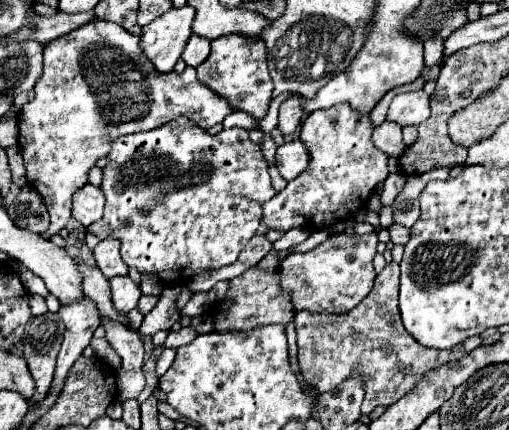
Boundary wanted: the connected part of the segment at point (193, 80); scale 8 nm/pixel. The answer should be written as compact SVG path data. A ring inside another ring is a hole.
M92 20L82 28L44 46L44 74L34 86L36 98L20 108L18 142L24 156L28 184L40 192L50 214L50 226L42 232L46 240L60 234L60 230L64 230L64 226L68 224L72 194L88 184L90 168L96 166L102 156L108 156L112 140L124 134L158 128L178 116L186 116L200 128L208 130L220 124L232 112L224 98L216 96L198 82L194 68L186 66L182 74L162 74L156 72L150 60L142 54L144 52L140 48L140 36L134 36L120 28L120 24L112 24L106 20Z

